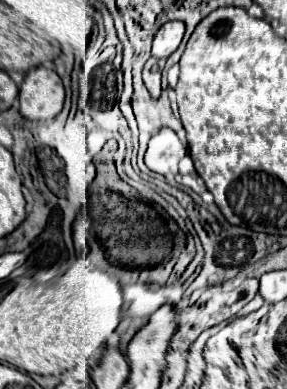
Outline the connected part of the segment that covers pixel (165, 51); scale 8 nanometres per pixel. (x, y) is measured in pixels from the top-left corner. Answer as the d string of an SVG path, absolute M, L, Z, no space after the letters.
M179 20L165 22L153 40L153 56L155 58L169 58L181 44L185 34L185 24Z

